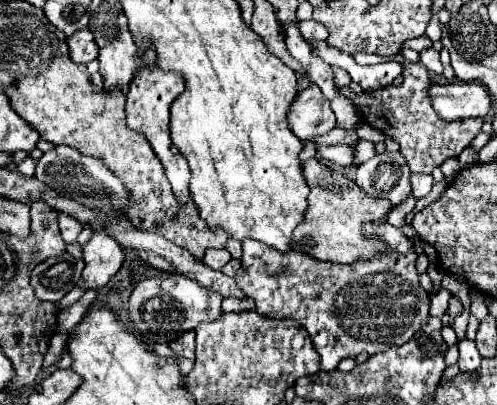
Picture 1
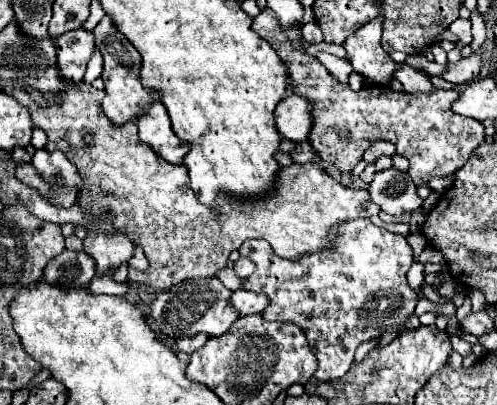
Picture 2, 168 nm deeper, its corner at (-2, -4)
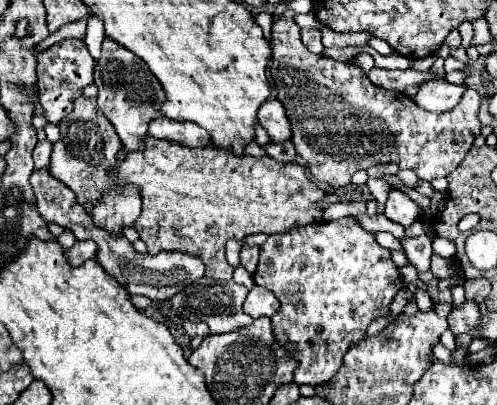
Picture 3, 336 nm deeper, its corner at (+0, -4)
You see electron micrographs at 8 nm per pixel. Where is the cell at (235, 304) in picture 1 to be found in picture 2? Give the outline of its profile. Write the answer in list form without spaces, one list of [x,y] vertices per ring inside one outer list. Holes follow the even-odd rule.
[[[247,290],[233,292],[233,306],[239,310],[241,316],[263,312],[269,306],[269,298],[265,294],[255,294]]]

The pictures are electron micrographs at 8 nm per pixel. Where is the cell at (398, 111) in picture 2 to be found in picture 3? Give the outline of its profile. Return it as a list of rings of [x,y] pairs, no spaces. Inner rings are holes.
[[[279,18],[273,22],[271,50],[271,78],[277,88],[277,100],[285,106],[291,122],[291,142],[295,144],[297,154],[307,162],[311,174],[321,184],[329,184],[333,188],[345,186],[351,182],[355,170],[367,170],[379,162],[397,162],[399,168],[413,170],[425,182],[431,182],[439,176],[449,176],[463,162],[467,150],[471,150],[473,140],[481,130],[481,122],[477,118],[477,90],[467,88],[463,100],[459,100],[451,112],[427,112],[401,92],[375,88],[375,84],[371,84],[371,80],[367,80],[367,76],[355,64],[335,62],[331,58],[307,52],[299,38],[299,26],[293,18]]]

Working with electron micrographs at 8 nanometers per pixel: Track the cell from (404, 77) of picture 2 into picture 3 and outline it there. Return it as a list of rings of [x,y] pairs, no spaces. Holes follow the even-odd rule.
[[[423,82],[417,86],[417,94],[411,96],[411,100],[429,112],[447,112],[457,106],[463,92],[463,86],[455,86],[451,82]]]

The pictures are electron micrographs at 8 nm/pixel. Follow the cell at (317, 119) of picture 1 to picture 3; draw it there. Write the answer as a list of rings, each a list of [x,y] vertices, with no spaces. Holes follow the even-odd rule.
[[[267,100],[259,108],[257,118],[273,142],[291,140],[291,124],[289,124],[287,114],[283,112],[283,104],[279,104],[279,100]]]

